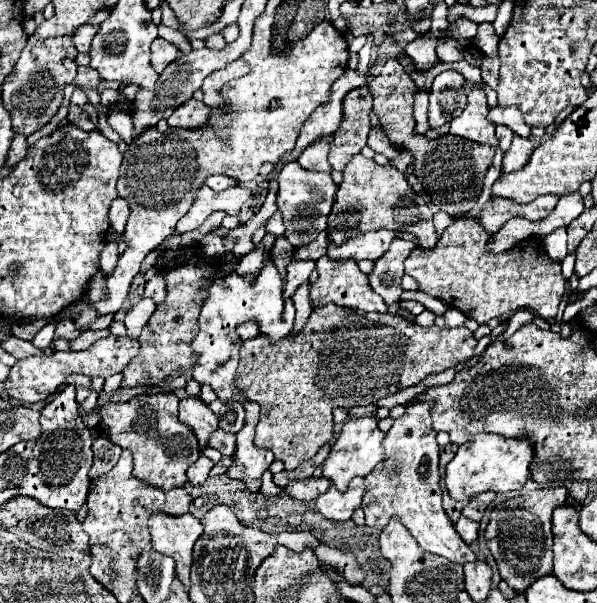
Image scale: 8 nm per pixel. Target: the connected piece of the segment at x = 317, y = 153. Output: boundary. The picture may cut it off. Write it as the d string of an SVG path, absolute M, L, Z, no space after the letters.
M322 136L316 142L312 142L298 158L298 162L302 164L302 168L308 170L332 170L328 164L328 152L332 146L332 136Z

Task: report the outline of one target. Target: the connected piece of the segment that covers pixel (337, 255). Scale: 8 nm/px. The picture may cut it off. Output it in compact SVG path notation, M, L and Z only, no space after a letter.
M378 230L378 232L366 232L354 240L348 240L342 246L328 244L328 256L334 260L378 260L384 252L390 248L392 240L396 238L396 232L390 230Z

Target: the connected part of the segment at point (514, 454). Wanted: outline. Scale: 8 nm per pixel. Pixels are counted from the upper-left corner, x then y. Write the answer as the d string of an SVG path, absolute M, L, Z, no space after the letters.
M478 434L462 444L446 466L446 488L454 500L472 498L480 492L510 492L522 488L530 478L534 444L528 438L504 438L498 434Z

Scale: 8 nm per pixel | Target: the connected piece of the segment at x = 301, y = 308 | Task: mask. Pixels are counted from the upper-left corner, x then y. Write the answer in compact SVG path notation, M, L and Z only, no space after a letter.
M304 282L304 284L300 284L300 286L296 288L296 292L294 292L294 296L292 296L292 302L294 302L294 306L296 306L296 322L294 322L292 334L296 334L296 332L302 330L302 326L306 324L306 320L308 320L308 316L310 316L310 312L312 312L310 284L308 284L308 282Z

